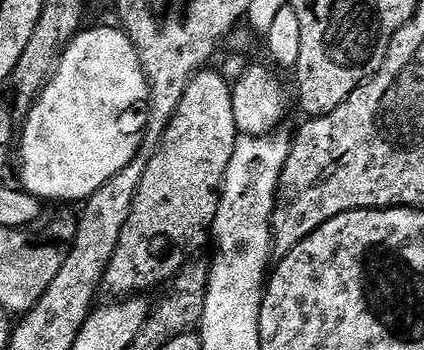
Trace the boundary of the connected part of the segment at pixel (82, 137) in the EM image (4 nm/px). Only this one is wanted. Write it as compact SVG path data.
M84 28L69 43L69 47L63 53L63 58L59 61L59 68L55 70L55 74L51 77L51 81L44 89L39 92L39 97L32 103L30 111L22 118L21 132L17 137L17 159L19 155L19 181L18 184L29 195L39 198L44 203L50 201L79 201L86 202L97 191L97 187L101 187L105 183L109 183L109 179L113 179L113 175L117 175L117 171L121 171L121 167L125 167L143 145L143 135L147 131L147 76L141 67L141 59L139 53L135 49L135 44L127 38L127 34L122 28L115 29L90 29Z

